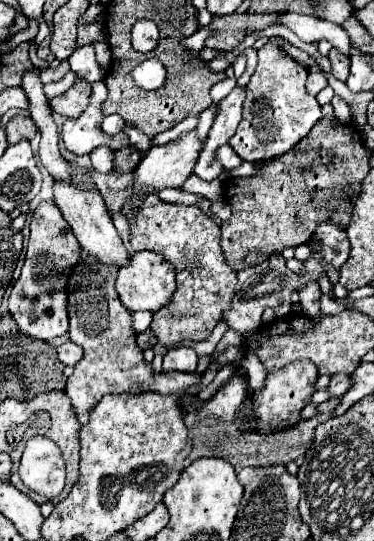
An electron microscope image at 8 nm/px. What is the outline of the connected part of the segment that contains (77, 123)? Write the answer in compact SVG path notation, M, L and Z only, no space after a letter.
M102 81L92 85L92 95L86 111L78 119L66 119L62 127L62 139L68 151L84 155L106 143L106 135L102 133L102 103L108 97L108 89Z

